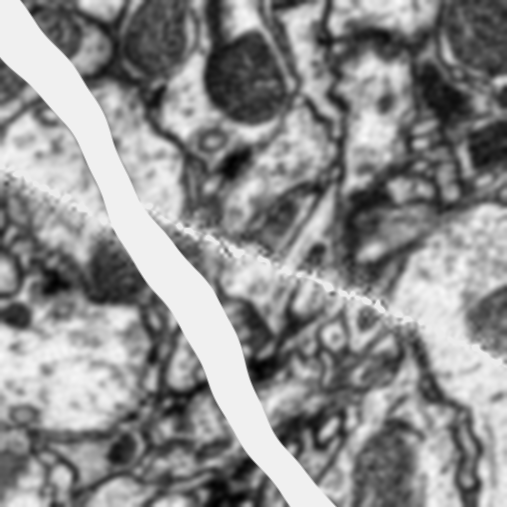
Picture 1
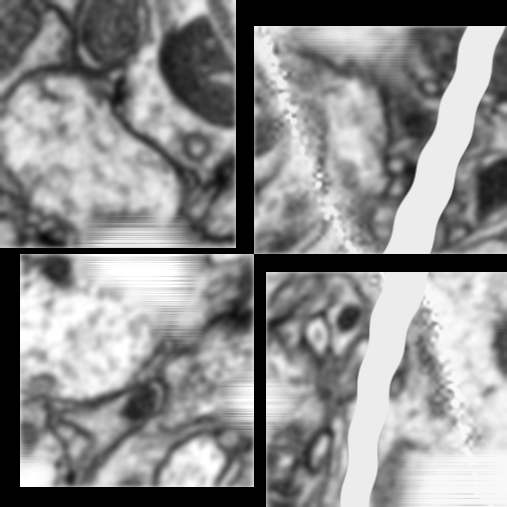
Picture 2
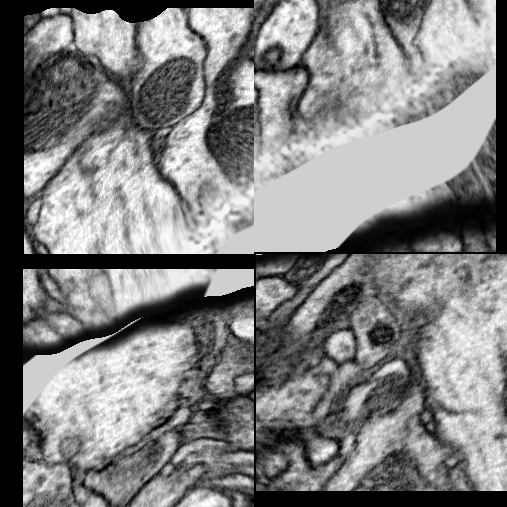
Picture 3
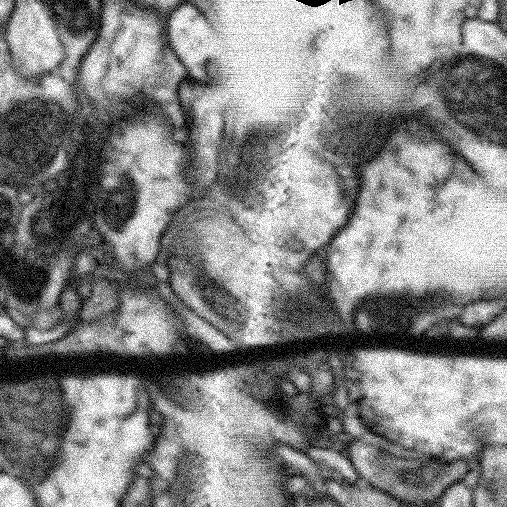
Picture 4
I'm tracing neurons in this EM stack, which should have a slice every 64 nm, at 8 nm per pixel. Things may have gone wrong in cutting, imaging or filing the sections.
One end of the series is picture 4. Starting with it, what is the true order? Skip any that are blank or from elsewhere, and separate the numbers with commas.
4, 3, 1, 2

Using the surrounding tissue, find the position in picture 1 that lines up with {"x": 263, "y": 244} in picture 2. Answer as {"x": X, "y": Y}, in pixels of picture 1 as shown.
{"x": 260, "y": 213}

